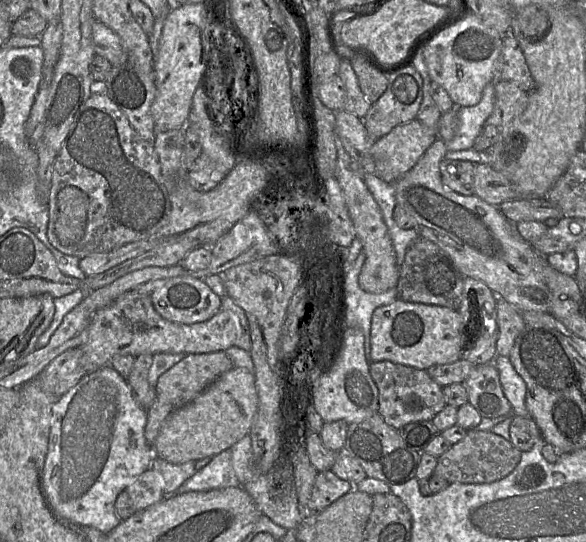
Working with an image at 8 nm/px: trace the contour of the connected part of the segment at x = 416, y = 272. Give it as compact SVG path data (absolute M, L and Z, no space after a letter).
M419 236L408 248L404 261L399 267L397 297L404 302L458 310L463 295L463 278L445 252L433 242Z

